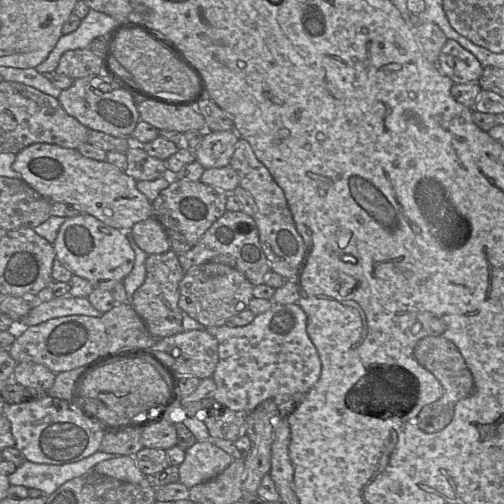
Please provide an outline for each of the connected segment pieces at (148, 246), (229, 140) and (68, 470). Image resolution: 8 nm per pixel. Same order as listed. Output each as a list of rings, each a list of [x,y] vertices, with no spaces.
[[[154,217],[136,223],[131,228],[131,233],[135,243],[148,256],[171,250],[165,230]]]
[[[236,130],[205,131],[204,138],[194,151],[195,159],[205,169],[230,164],[240,137]]]
[[[97,451],[77,462],[65,464],[41,464],[26,460],[16,471],[8,475],[8,478],[13,486],[39,489],[45,496],[49,496],[65,482],[92,472],[96,464],[115,456],[117,455]]]

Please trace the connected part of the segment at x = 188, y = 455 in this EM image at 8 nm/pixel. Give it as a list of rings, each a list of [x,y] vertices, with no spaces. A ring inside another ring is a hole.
[[[197,441],[185,452],[184,461],[178,466],[179,482],[187,488],[206,482],[224,471],[234,460],[228,453],[215,446],[211,441]]]

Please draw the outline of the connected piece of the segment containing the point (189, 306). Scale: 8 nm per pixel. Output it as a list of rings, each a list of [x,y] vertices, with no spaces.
[[[204,263],[184,273],[179,284],[179,307],[205,328],[218,328],[248,309],[254,286],[239,271],[224,264]]]

